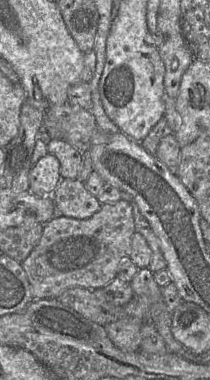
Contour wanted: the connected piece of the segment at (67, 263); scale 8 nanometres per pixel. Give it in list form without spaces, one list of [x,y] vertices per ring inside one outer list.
[[[124,199],[103,204],[98,212],[85,220],[55,216],[44,225],[39,243],[21,263],[30,283],[33,299],[58,299],[64,291],[75,287],[86,289],[106,287],[117,277],[122,260],[129,257],[135,229],[132,207]]]

